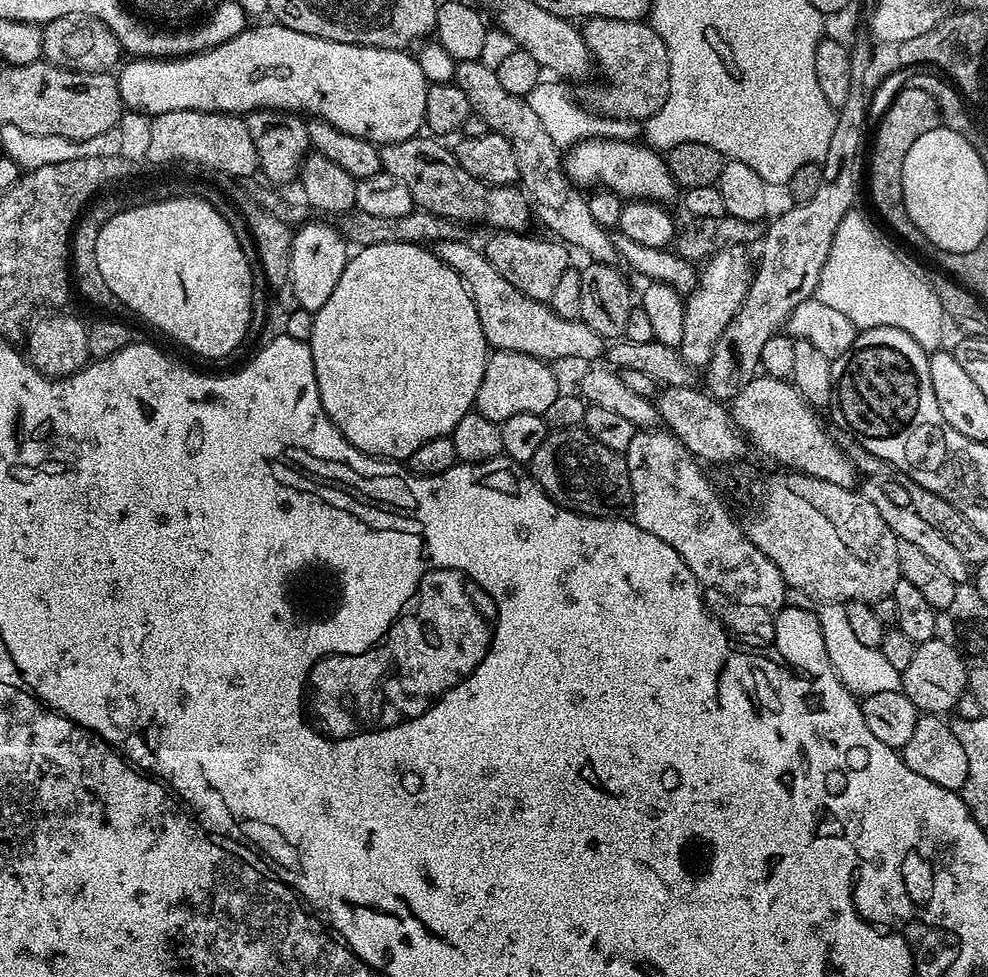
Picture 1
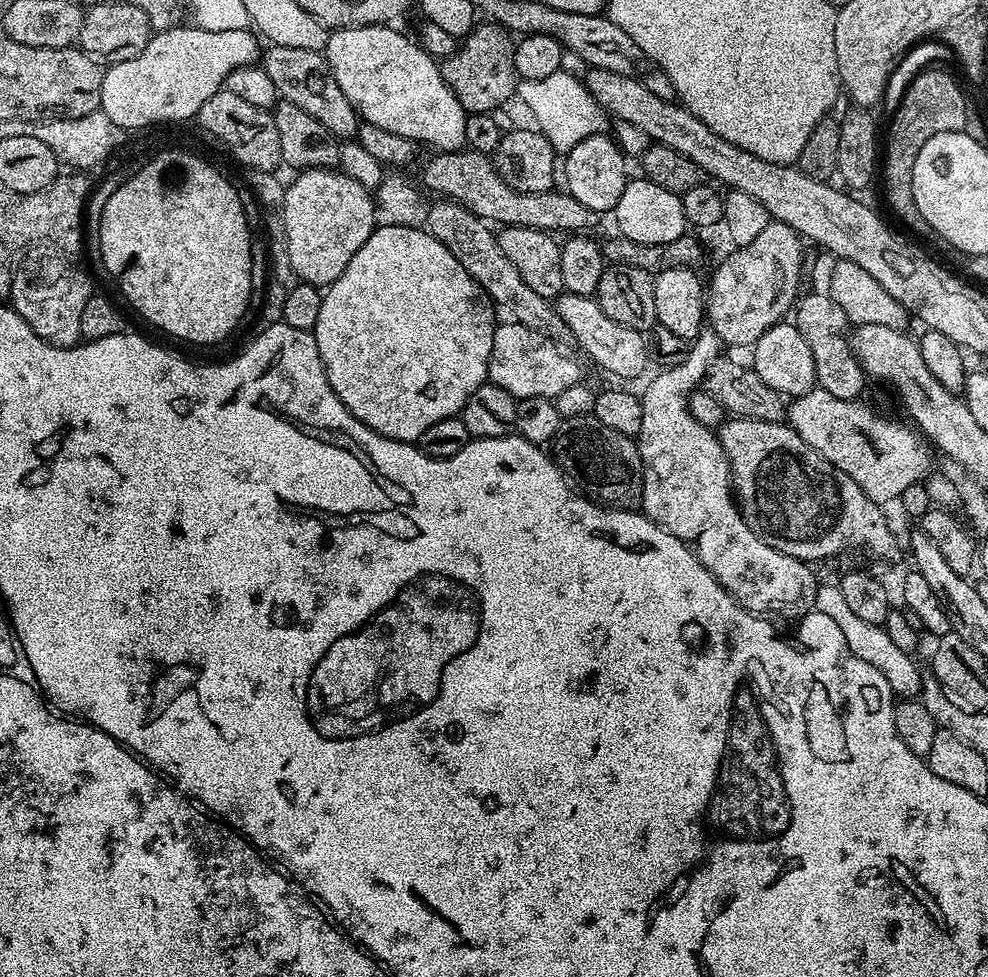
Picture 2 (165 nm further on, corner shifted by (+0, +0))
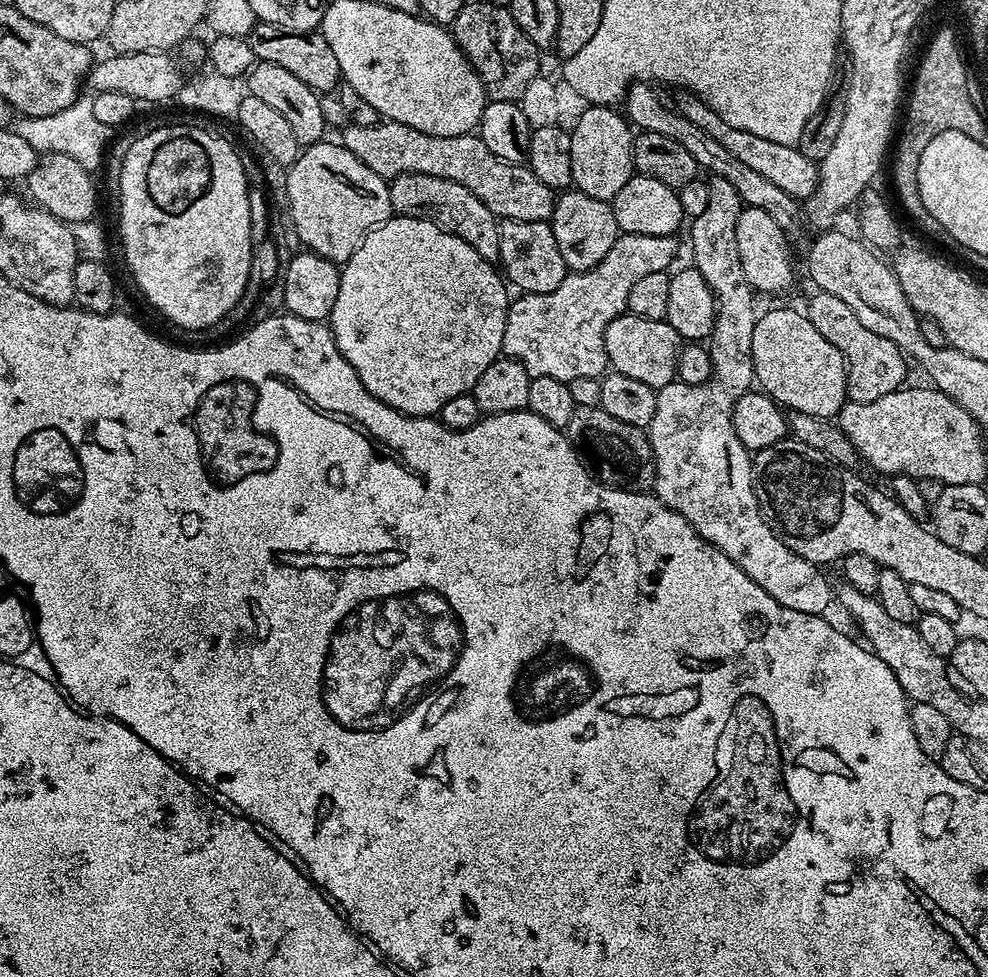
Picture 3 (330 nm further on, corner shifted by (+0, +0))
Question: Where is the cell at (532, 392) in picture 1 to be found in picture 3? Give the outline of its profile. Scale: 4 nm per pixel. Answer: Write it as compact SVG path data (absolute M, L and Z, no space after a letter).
M623 233L610 246L606 258L585 272L569 272L558 286L546 294L520 294L509 303L506 314L506 330L502 334L503 355L509 360L516 360L528 371L532 378L558 378L558 382L569 384L574 378L600 378L609 371L610 365L606 354L606 326L618 316L625 315L628 295L638 278L646 274L668 272L673 267L672 259L676 256L676 236L651 236L650 234Z

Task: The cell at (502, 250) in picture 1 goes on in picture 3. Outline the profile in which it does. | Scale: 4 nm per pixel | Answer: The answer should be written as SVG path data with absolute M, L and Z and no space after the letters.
M501 219L498 246L503 275L507 283L513 289L520 288L516 290L521 293L546 294L550 290L558 290L558 286L562 286L569 274L566 262L562 262L562 250L558 250L558 242L549 221L522 222Z

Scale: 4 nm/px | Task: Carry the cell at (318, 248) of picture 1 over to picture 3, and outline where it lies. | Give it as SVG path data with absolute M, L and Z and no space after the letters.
M340 142L307 145L287 169L286 194L294 228L307 251L342 266L372 229L391 220L389 181L370 170Z

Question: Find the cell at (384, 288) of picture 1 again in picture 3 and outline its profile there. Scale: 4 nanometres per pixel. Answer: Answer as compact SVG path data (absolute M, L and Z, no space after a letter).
M393 215L385 224L379 224L369 232L368 237L360 243L358 250L340 268L340 285L338 286L338 302L334 302L334 310L330 317L332 337L346 362L354 366L354 374L386 406L398 410L407 416L431 416L435 417L450 402L450 398L458 398L471 393L473 386L482 378L486 366L490 362L501 359L504 347L502 346L502 334L506 330L506 314L510 303L509 285L505 277L498 271L497 265L491 260L482 258L470 242L462 242L454 234L442 230L434 222L426 222L422 218L410 218L409 216Z

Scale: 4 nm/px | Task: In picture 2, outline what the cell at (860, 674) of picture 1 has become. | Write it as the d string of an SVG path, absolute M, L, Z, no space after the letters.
M821 583L816 589L816 607L815 611L822 614L830 614L834 618L834 626L842 630L842 638L846 638L846 646L862 662L870 662L877 672L882 674L885 685L891 688L893 693L900 698L916 698L920 695L920 686L922 683L922 671L916 666L913 653L901 650L893 640L890 634L886 634L884 627L878 624L871 624L858 618L848 609L847 603L842 598L842 590L835 583Z

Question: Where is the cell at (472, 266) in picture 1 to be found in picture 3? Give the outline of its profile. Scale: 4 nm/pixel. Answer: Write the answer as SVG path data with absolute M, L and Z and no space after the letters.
M631 314L618 316L606 326L604 341L611 371L626 374L626 378L638 378L638 382L646 382L646 386L657 390L677 379L677 360L682 341L667 320Z

